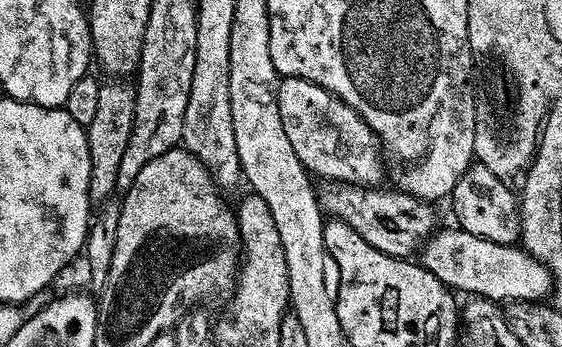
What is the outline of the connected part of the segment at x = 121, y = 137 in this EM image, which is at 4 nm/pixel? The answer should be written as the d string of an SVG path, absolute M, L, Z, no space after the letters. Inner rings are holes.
M109 79L100 86L99 103L96 104L95 119L86 128L87 147L91 151L91 187L89 199L93 203L105 203L117 189L119 162L123 151L127 151L127 139L131 139L131 127L135 123L136 92L132 84L124 85L124 80Z

